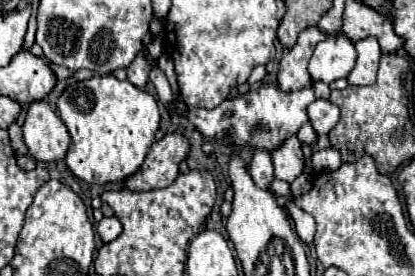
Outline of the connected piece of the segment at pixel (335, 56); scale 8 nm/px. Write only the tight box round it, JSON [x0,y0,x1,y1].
[308,35,356,83]

